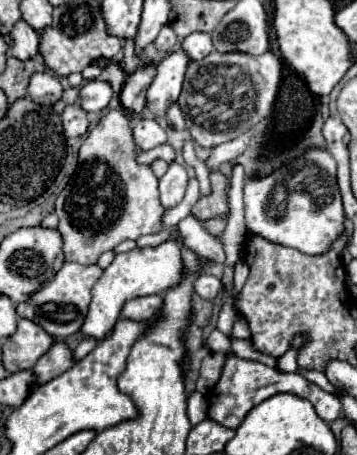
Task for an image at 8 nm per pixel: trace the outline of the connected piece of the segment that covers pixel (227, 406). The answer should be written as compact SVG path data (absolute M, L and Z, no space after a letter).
M229 356L227 358L219 382L207 394L207 400L209 400L207 418L219 422L225 428L235 430L243 422L243 418L247 416L247 412L251 408L255 408L263 400L267 400L267 398L271 398L275 394L281 394L281 392L289 392L289 394L295 394L295 396L301 396L301 398L309 400L313 404L313 408L317 410L317 414L325 422L333 422L333 420L339 418L339 412L341 412L339 398L329 394L329 392L325 392L325 390L321 390L317 384L305 380L301 374L297 374L297 372L291 372L291 374L277 372L277 370L257 362L257 360L243 360L243 358L237 358L237 356Z

